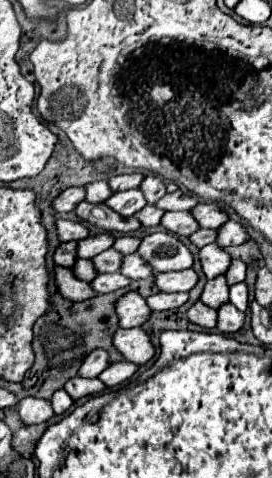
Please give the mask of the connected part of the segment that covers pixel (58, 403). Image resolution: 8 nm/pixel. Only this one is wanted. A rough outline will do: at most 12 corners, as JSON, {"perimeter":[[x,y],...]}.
{"perimeter":[[66,390],[52,396],[54,414],[66,414],[74,400]]}

